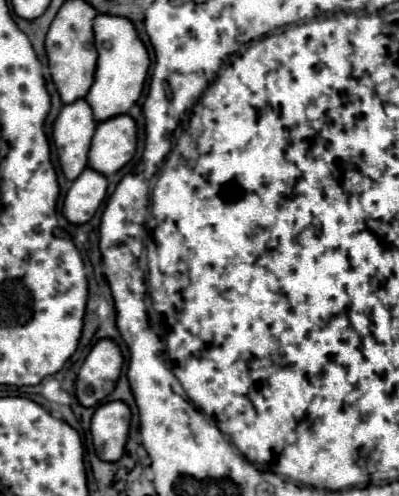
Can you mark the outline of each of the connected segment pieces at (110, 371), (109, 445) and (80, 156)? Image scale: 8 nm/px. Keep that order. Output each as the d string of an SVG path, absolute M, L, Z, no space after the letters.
M109 338L99 340L87 354L75 380L75 396L79 404L89 408L105 400L115 388L121 364L123 356L119 346Z
M105 402L95 410L91 434L99 460L117 462L121 458L127 442L129 422L131 412L125 402Z
M77 100L65 104L53 124L53 144L63 176L71 182L87 168L87 152L95 132L95 120L89 104Z

